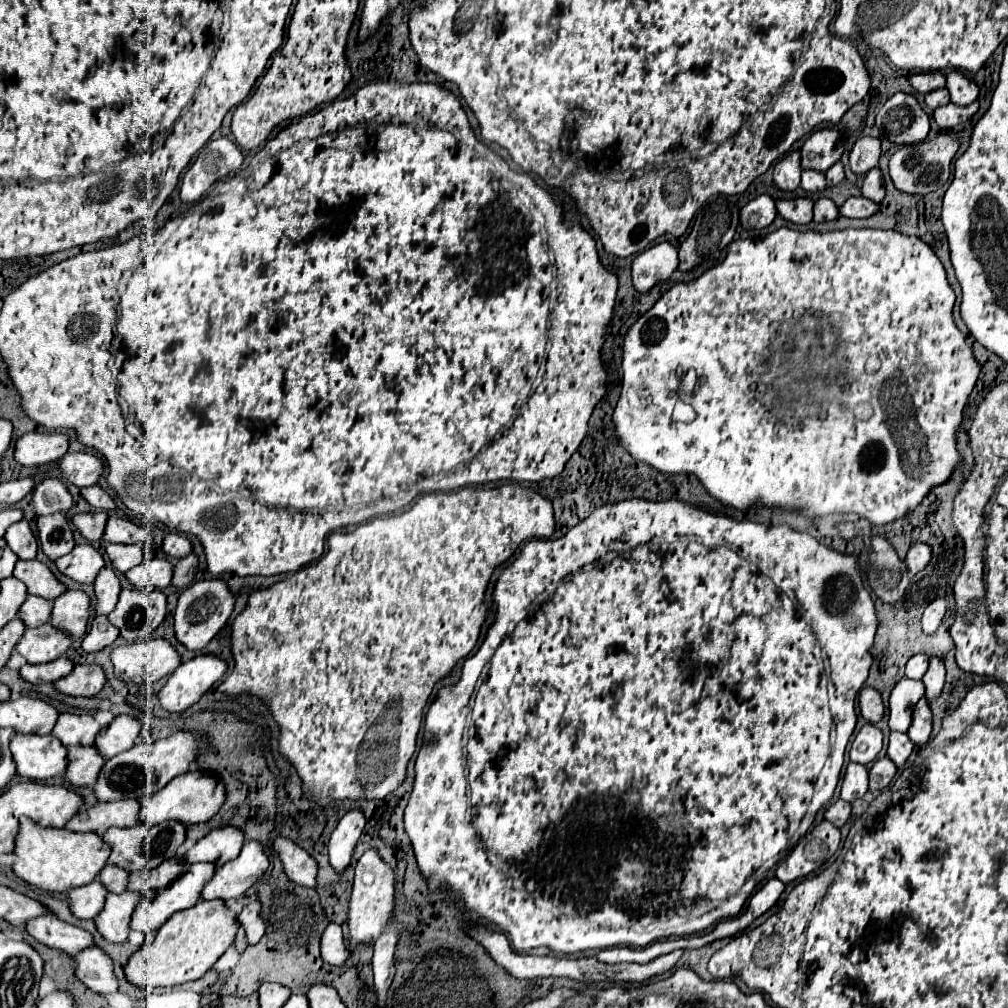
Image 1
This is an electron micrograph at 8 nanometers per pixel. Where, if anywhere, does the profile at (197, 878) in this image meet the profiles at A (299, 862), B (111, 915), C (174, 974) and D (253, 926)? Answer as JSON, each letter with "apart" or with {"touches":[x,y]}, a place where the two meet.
{"A":"apart","B":{"touches":[133,912]},"C":{"touches":[180,910]},"D":"apart"}

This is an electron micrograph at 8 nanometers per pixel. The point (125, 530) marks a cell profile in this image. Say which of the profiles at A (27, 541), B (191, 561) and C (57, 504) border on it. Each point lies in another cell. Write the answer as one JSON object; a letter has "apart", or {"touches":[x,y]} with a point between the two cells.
{"A":"apart","B":"apart","C":"apart"}

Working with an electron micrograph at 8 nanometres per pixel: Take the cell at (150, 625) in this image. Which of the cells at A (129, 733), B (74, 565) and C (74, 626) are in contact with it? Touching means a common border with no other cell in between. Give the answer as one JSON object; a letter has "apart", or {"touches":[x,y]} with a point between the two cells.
{"A":"apart","B":"apart","C":"apart"}

